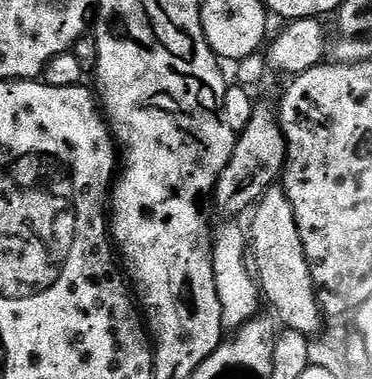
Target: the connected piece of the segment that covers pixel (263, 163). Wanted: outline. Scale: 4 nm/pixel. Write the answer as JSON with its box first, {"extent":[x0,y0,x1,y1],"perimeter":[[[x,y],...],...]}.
{"extent":[214,107,288,212],"perimeter":[[[257,107],[250,118],[250,126],[239,133],[236,149],[216,183],[214,201],[224,212],[240,212],[244,207],[255,205],[266,189],[273,187],[281,179],[284,171],[284,158],[288,155],[288,146],[280,133],[278,116],[268,108]]]}

